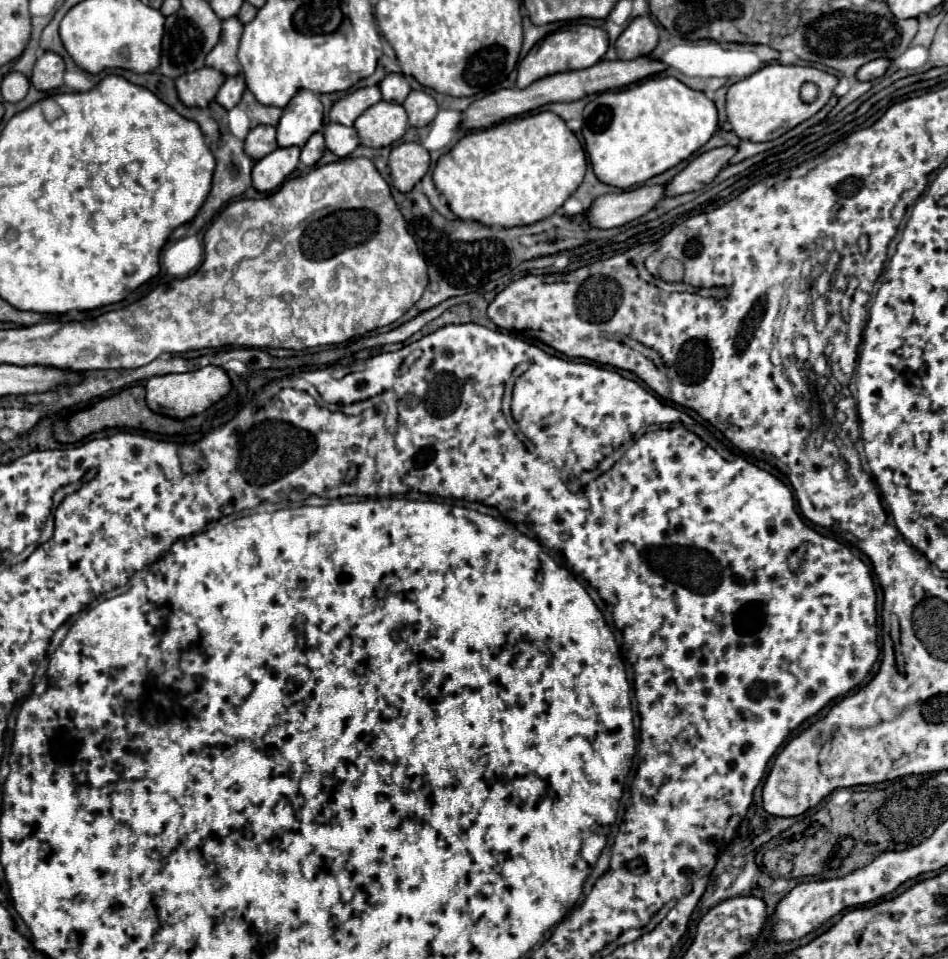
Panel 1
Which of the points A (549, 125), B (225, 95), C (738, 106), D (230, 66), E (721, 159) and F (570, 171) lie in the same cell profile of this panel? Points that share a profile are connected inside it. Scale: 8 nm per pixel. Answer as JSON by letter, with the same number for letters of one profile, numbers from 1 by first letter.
{"A":1,"B":2,"C":3,"D":4,"E":5,"F":1}

